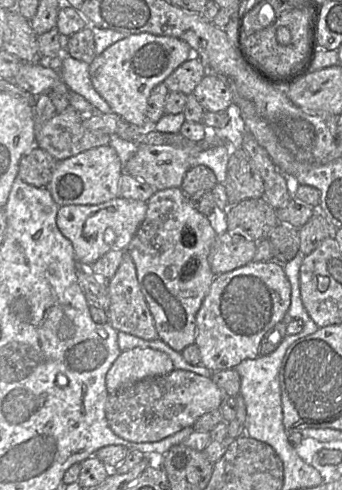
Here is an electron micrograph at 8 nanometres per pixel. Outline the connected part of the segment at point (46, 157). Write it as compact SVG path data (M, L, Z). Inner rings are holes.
M36 146L21 157L17 178L29 185L45 188L56 164L57 160L54 157Z

